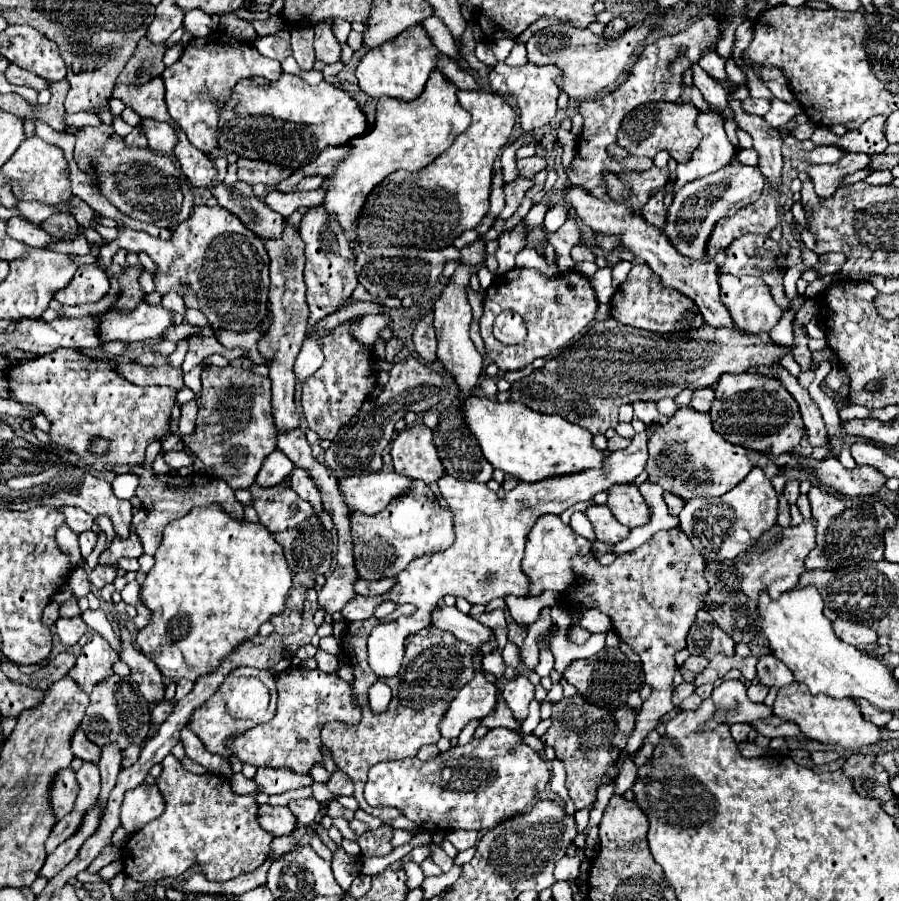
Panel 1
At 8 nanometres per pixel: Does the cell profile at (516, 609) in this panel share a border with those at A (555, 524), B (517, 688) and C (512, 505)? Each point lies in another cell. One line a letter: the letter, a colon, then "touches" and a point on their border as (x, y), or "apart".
A: touches (544, 591)
B: apart
C: touches (515, 595)

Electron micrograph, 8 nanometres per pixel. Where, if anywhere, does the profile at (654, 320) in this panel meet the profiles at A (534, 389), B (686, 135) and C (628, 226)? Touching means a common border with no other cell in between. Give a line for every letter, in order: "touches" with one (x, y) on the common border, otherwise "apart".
A: touches (650, 330)
B: apart
C: touches (675, 290)

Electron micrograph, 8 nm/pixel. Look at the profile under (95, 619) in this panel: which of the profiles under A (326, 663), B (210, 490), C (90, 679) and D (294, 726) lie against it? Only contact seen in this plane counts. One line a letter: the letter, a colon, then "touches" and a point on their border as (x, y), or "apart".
A: apart
B: apart
C: touches (106, 641)
D: apart

